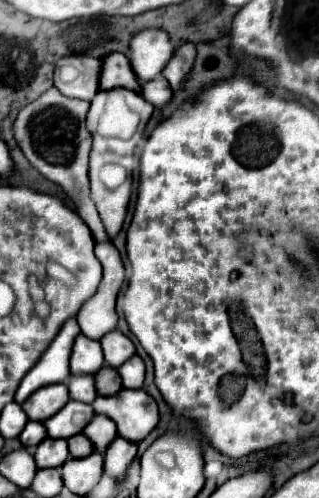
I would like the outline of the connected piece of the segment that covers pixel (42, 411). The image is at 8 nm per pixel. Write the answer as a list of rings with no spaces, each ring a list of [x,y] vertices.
[[[50,384],[50,386],[36,390],[22,406],[30,420],[44,422],[52,414],[56,414],[56,410],[60,410],[60,406],[64,406],[64,402],[68,400],[70,398],[68,398],[66,384]]]

